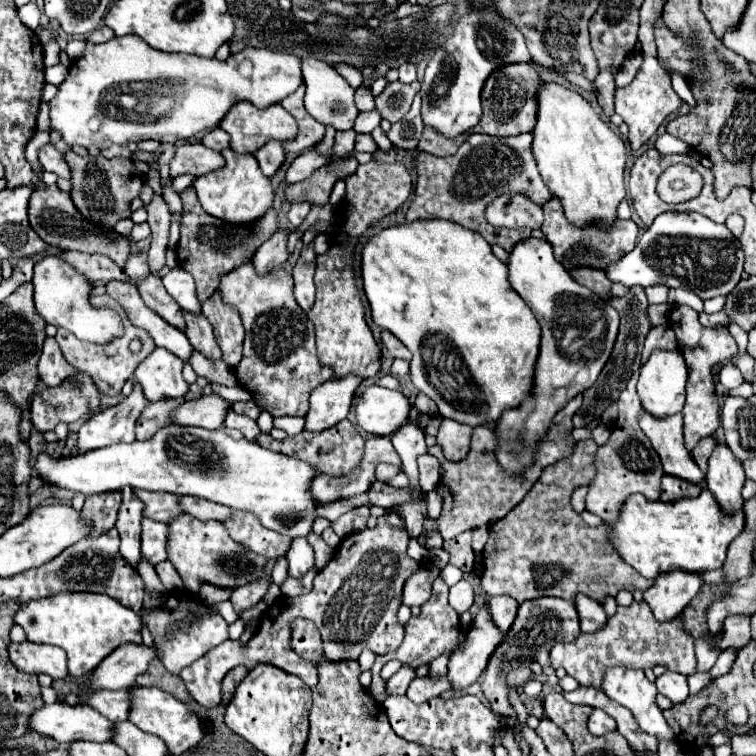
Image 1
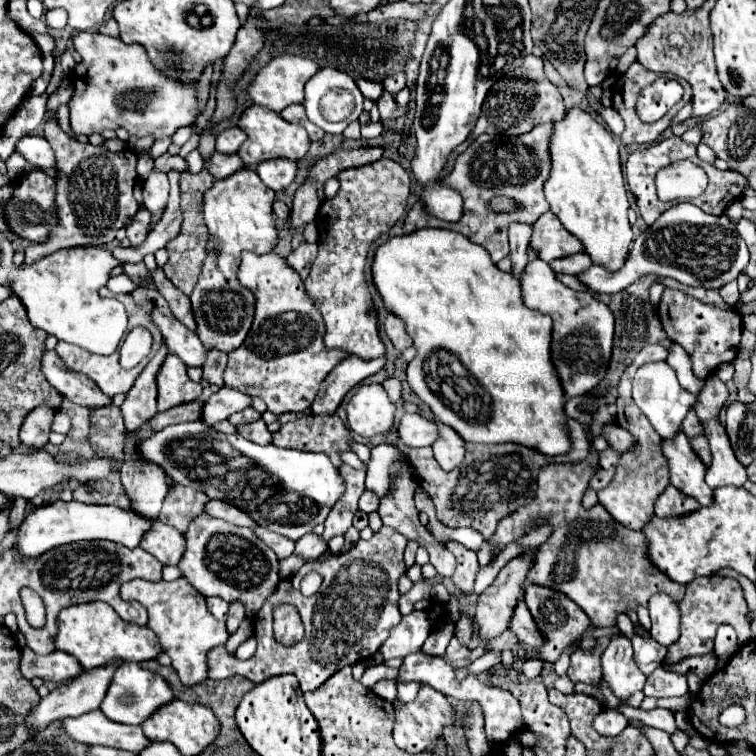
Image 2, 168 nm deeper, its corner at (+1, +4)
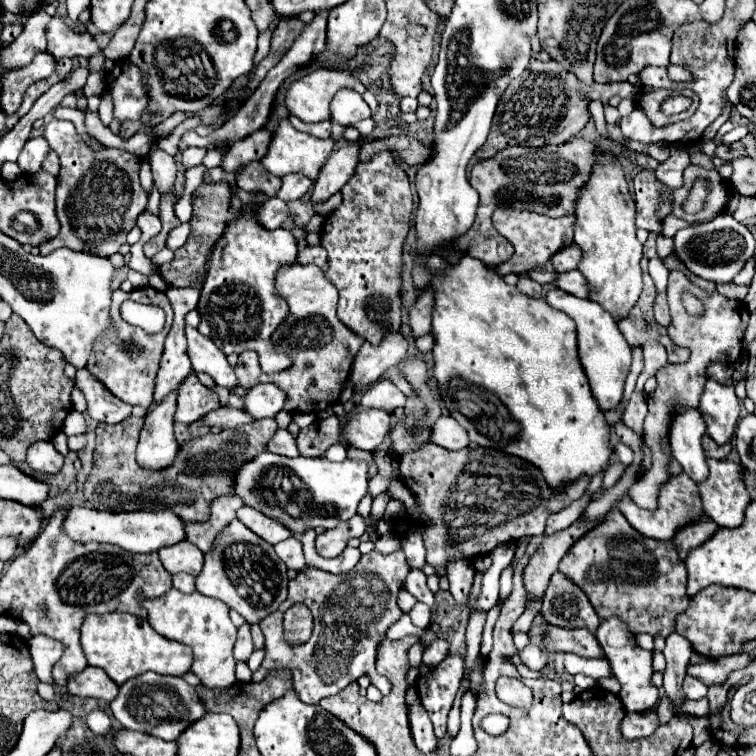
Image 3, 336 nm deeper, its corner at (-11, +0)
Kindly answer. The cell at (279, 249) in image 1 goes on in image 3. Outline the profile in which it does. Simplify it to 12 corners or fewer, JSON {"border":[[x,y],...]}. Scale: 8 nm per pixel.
{"border":[[358,144],[332,152],[312,186],[312,204],[326,202],[358,164]]}

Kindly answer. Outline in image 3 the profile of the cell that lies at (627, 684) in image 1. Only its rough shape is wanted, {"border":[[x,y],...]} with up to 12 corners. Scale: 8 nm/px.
{"border":[[608,618],[596,638],[622,684],[628,712],[656,704],[652,652],[624,622]]}

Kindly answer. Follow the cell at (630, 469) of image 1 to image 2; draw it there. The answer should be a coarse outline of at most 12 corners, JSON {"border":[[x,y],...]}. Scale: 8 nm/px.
{"border":[[630,396],[616,422],[638,440],[598,492],[616,522],[642,530],[670,486],[662,438]]}

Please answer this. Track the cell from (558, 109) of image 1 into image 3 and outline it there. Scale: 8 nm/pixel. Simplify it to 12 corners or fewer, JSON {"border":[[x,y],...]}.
{"border":[[596,148],[574,210],[578,270],[616,320],[642,290],[636,204]]}

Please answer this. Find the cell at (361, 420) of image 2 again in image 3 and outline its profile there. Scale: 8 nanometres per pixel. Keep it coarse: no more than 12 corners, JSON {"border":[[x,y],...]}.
{"border":[[362,410],[344,426],[350,446],[374,452],[392,430],[392,412]]}

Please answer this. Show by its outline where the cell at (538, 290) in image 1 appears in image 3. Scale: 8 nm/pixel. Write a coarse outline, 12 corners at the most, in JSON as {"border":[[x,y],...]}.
{"border":[[560,288],[552,308],[576,322],[578,356],[602,410],[622,398],[632,348],[594,300]]}

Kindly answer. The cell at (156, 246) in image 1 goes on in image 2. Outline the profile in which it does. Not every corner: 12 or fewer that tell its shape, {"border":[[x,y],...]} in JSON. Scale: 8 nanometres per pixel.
{"border":[[152,170],[144,180],[144,208],[160,212],[168,202],[168,176]]}

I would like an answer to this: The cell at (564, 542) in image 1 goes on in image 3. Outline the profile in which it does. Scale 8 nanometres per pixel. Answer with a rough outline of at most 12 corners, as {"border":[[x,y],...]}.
{"border":[[616,508],[558,570],[602,620],[668,636],[690,602],[672,540]]}

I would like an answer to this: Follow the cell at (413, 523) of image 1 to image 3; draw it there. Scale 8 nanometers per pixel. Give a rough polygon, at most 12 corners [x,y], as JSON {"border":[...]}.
{"border":[[412,568],[406,586],[432,614],[438,612],[434,594],[426,588],[426,574]]}

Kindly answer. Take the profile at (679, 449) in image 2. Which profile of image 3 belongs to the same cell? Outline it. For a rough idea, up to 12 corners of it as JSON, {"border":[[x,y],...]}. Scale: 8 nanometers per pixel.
{"border":[[708,458],[698,488],[718,526],[740,526],[750,494],[736,462]]}

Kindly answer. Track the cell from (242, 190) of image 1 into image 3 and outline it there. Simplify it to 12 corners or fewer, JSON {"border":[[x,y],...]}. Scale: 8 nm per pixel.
{"border":[[266,196],[234,212],[212,249],[198,330],[224,354],[256,350],[292,362],[270,346],[288,316],[280,264],[290,230],[256,220]]}

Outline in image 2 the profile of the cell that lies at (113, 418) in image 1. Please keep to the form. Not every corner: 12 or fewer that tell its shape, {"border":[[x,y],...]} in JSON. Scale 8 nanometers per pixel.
{"border":[[156,356],[128,392],[122,414],[128,432],[156,416],[156,374],[168,356]]}

